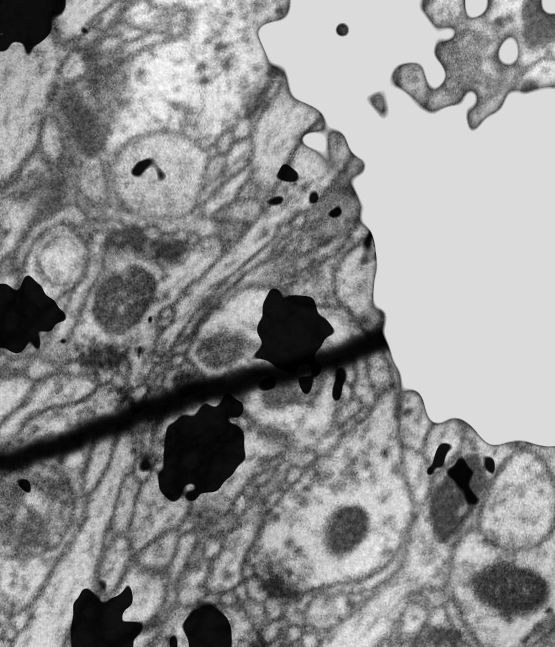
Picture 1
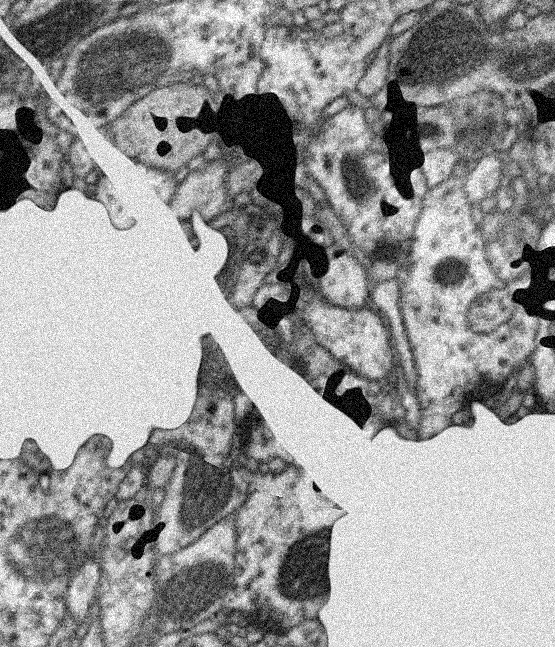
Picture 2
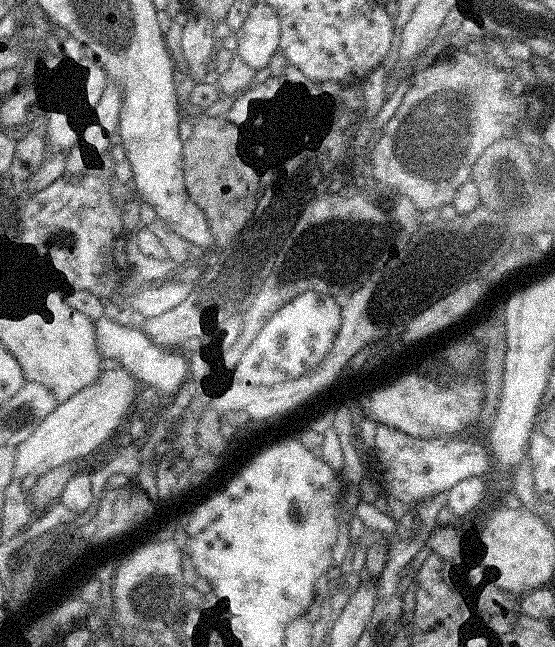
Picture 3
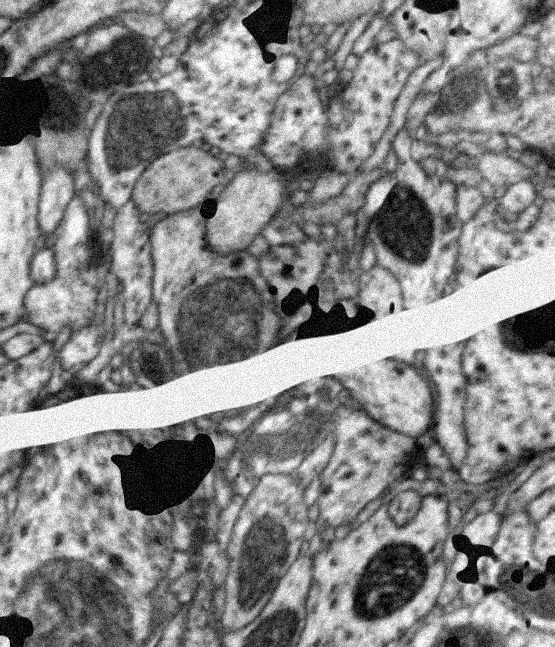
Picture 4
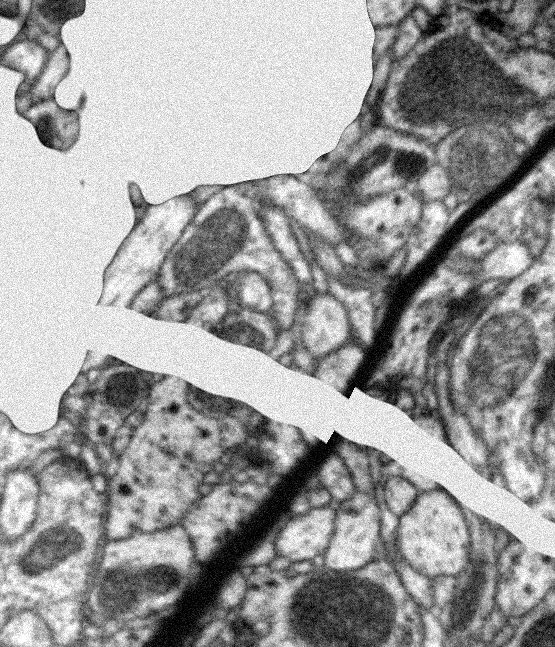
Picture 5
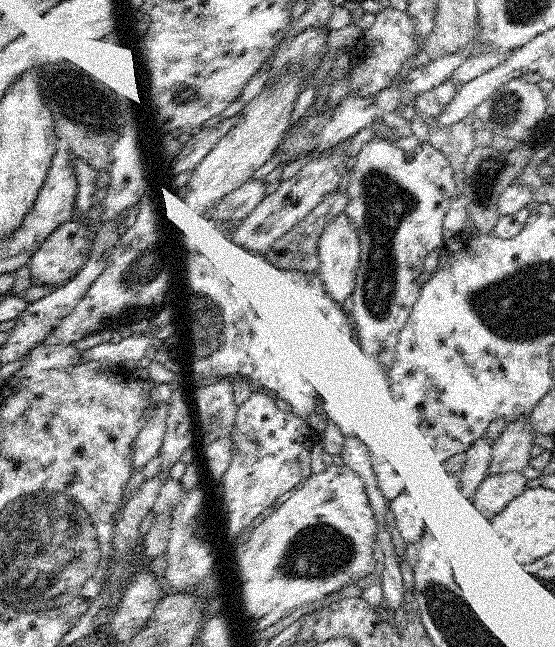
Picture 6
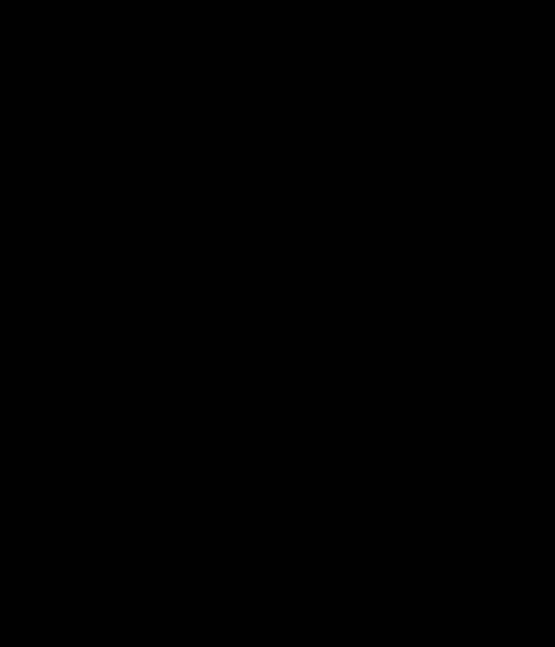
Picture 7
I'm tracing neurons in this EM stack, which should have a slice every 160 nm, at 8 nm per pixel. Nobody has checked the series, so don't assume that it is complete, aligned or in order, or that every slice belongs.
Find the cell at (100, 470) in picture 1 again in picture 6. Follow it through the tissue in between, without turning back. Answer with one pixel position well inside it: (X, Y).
(151, 440)

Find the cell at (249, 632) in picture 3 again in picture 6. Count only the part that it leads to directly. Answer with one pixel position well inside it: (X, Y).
(313, 545)

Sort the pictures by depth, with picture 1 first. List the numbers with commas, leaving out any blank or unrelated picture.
1, 6, 4, 2, 5, 3

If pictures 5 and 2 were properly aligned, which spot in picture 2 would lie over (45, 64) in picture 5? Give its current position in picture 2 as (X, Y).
(16, 98)

